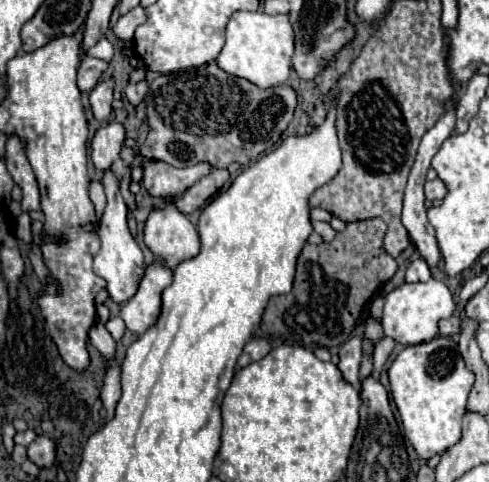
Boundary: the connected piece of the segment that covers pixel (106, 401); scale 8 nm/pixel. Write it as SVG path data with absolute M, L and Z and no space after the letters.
M111 361L107 377L105 377L105 385L101 389L101 401L103 407L107 409L107 417L105 421L109 421L109 417L113 417L113 409L117 405L117 397L121 397L121 385L119 385L119 365L115 361Z

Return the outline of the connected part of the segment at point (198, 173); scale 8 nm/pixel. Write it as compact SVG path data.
M145 161L142 183L153 197L179 197L195 181L209 175L211 169L205 161L185 169L177 169L165 161Z

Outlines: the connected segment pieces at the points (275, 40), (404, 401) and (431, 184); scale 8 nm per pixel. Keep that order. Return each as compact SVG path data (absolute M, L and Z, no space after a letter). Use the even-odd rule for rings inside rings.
M237 11L227 23L227 43L217 57L217 65L261 89L283 85L291 73L295 33L287 15L267 15L263 11Z
M435 337L429 343L405 347L389 367L389 383L393 401L399 409L405 437L417 455L429 459L453 447L461 437L461 421L467 411L467 397L473 389L473 373L467 369L457 341L451 337Z
M437 177L437 179L433 179L433 181L427 181L425 183L425 197L427 199L441 199L441 197L445 197L445 185L441 183L441 179Z

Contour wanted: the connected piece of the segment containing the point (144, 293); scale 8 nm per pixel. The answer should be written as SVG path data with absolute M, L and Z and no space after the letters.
M159 261L145 269L139 291L121 307L119 317L125 321L127 329L135 335L143 335L157 323L161 315L161 293L173 281L171 269L163 267Z

